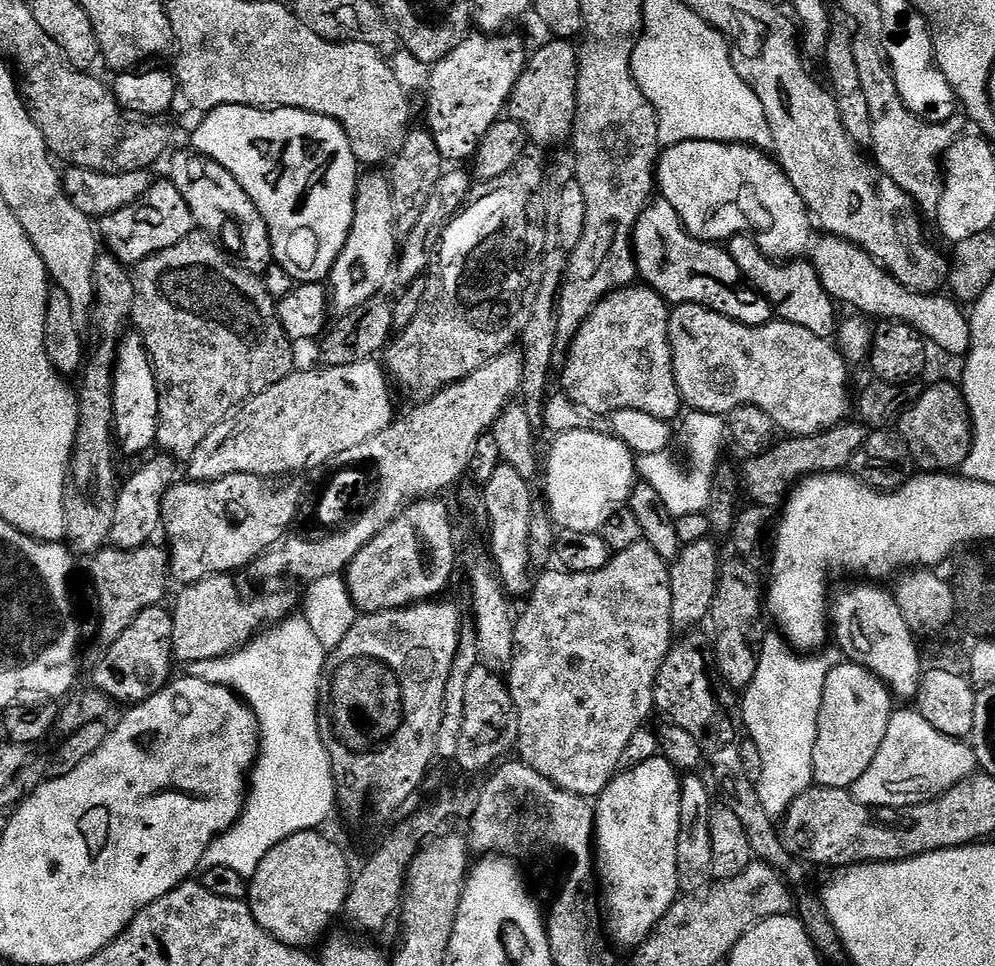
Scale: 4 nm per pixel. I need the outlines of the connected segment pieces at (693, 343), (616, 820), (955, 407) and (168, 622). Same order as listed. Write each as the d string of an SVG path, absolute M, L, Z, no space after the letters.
M677 304L668 313L668 342L672 351L672 370L674 382L680 391L680 399L689 409L698 412L713 412L724 416L730 410L734 410L743 404L758 406L772 420L777 429L780 428L788 436L812 436L816 432L822 432L832 428L835 424L847 421L850 416L850 396L848 400L848 370L846 361L837 345L831 339L810 334L810 330L802 330L802 326L794 326L785 320L771 319L762 326L746 326L736 324L730 318L722 314L712 312L708 308L700 308L696 304Z
M656 755L642 766L621 771L619 774L612 776L604 791L600 793L595 801L596 809L596 833L594 835L594 872L598 877L598 888L604 891L604 924L608 927L608 932L612 935L612 940L616 944L621 944L627 950L635 950L645 940L652 931L662 922L662 918L670 910L670 906L681 895L678 886L678 814L680 813L680 782L682 776L677 769L673 768L669 760L664 759L663 755Z
M932 384L925 387L911 408L898 421L898 435L906 442L913 465L921 473L946 472L963 469L972 449L972 416L964 393L952 384Z
M157 606L142 610L122 638L103 649L100 661L92 672L95 691L106 694L109 701L123 706L135 706L158 694L173 679L172 664L172 613L167 607Z

